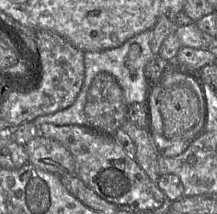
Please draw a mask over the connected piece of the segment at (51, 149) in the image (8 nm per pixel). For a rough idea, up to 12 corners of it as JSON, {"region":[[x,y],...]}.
{"region":[[37,135],[25,145],[28,163],[58,176],[77,176],[60,142]]}

